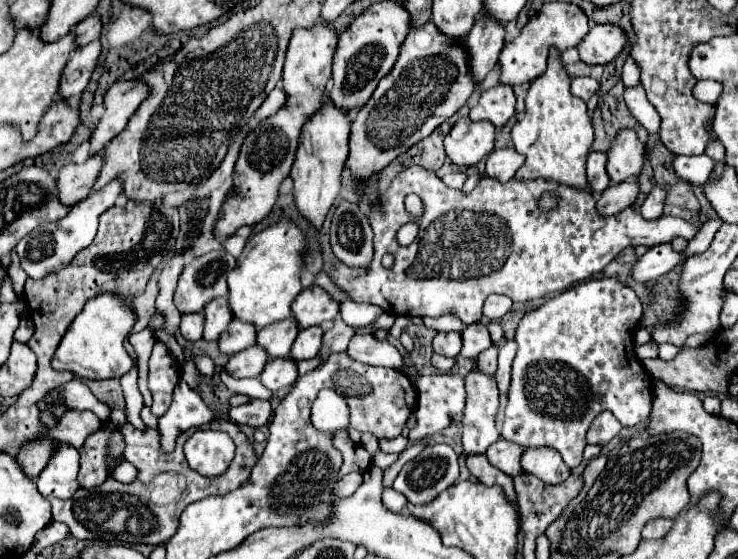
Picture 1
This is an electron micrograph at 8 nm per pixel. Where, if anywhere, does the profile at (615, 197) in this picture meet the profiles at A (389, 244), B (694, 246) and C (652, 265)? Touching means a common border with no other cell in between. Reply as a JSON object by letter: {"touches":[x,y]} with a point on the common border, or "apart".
{"A":{"touches":[612,213]},"B":"apart","C":"apart"}

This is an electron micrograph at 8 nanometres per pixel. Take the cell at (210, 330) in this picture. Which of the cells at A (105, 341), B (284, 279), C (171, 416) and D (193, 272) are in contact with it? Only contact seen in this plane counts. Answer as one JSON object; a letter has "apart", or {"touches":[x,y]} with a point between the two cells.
{"A":"apart","B":{"touches":[230,306]},"C":"apart","D":{"touches":[211,300]}}

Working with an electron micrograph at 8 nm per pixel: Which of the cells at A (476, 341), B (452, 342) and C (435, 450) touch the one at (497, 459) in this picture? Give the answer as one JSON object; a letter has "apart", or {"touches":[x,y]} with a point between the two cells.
{"A":"apart","B":"apart","C":"apart"}

